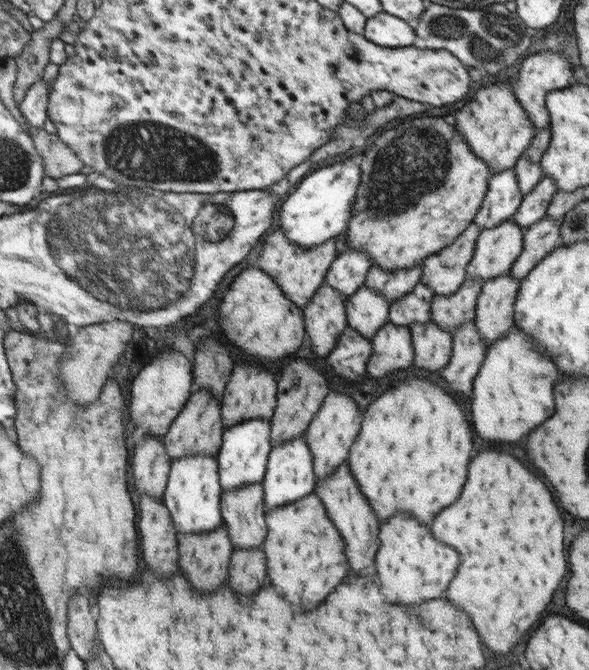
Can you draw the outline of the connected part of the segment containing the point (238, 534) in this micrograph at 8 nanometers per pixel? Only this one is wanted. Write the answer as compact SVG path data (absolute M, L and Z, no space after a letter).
M264 483L236 487L223 493L225 524L231 530L231 537L235 542L236 551L244 550L244 548L258 548L258 546L262 546L266 542L269 535L267 513L267 492Z

